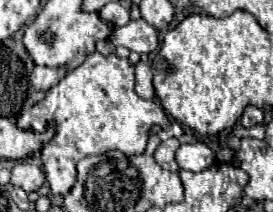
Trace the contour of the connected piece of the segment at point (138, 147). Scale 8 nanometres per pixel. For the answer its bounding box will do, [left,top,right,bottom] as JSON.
[18,52,170,194]

